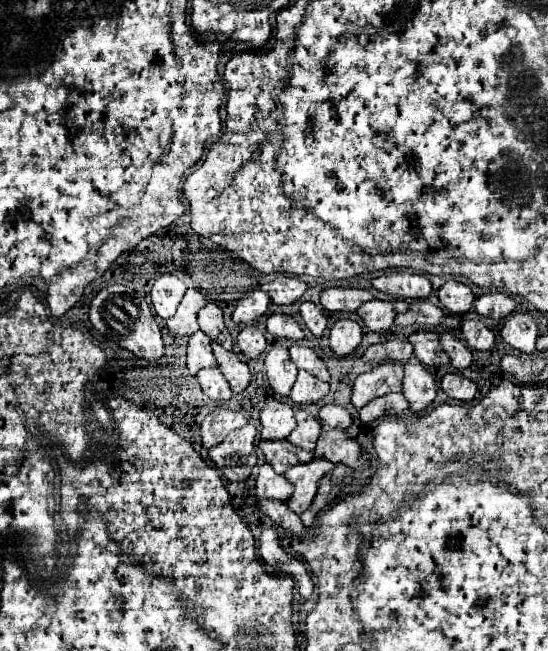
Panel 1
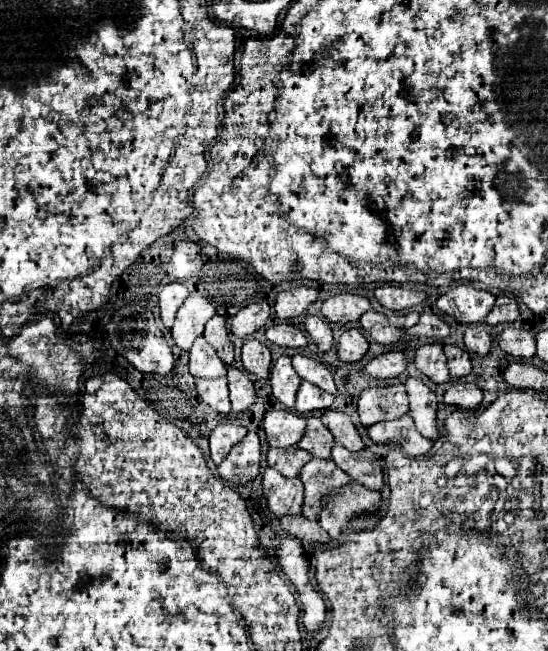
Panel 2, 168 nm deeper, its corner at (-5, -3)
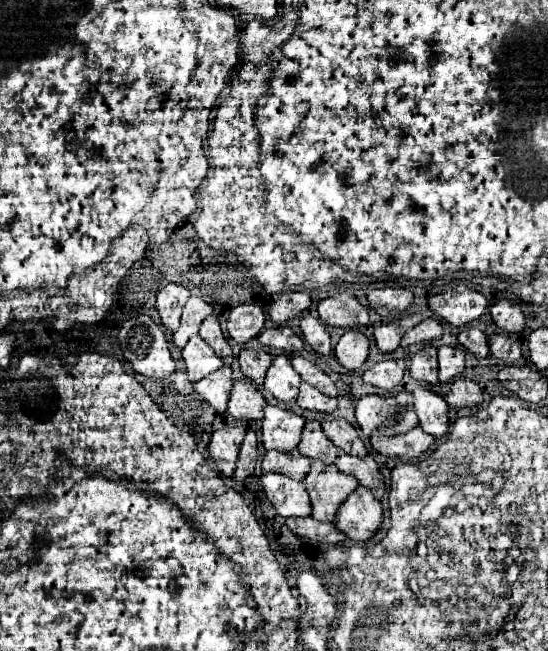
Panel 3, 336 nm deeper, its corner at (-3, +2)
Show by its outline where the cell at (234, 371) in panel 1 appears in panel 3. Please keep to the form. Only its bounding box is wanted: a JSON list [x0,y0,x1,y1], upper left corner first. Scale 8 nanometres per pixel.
[229,380,265,422]

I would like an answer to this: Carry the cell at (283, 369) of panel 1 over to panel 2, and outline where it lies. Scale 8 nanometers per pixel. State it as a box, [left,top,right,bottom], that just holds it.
[271,355,301,409]

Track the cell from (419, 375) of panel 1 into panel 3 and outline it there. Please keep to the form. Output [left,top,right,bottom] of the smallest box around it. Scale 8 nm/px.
[413,386,449,438]

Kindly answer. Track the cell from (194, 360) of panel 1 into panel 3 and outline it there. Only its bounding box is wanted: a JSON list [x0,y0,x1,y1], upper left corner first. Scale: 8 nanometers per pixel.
[183,334,223,382]

